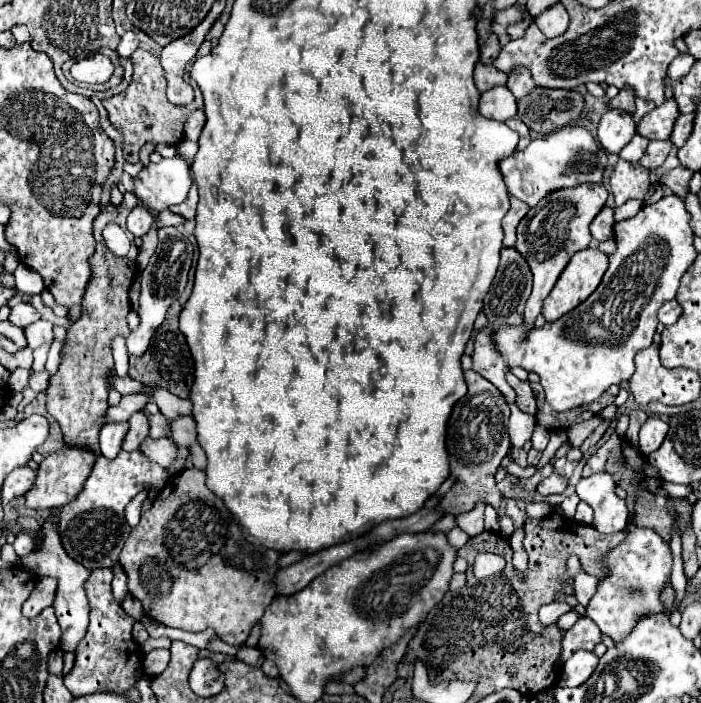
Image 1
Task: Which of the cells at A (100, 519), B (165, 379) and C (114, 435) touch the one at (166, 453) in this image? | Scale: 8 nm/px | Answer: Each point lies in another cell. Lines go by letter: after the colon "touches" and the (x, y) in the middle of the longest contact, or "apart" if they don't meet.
A: touches (150, 459)
B: apart
C: apart

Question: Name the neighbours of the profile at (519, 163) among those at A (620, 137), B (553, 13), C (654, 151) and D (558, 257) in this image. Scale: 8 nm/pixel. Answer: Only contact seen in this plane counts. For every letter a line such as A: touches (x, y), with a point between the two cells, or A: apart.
A: touches (601, 146)
B: apart
C: apart
D: touches (562, 189)

